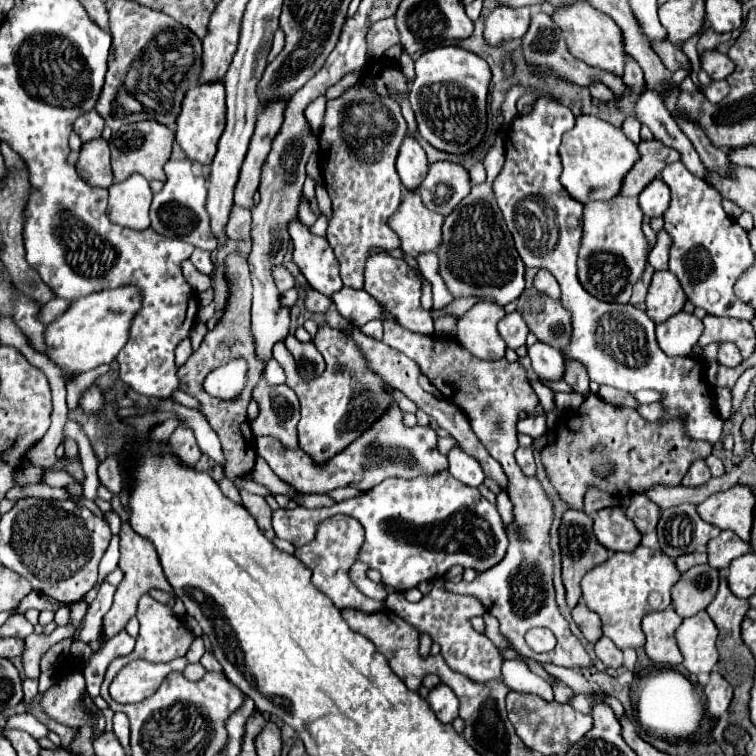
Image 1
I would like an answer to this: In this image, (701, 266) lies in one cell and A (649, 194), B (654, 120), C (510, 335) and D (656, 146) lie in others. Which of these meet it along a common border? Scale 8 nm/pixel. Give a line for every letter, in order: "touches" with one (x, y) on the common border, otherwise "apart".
A: touches (669, 194)
B: touches (690, 171)
C: apart
D: touches (666, 165)

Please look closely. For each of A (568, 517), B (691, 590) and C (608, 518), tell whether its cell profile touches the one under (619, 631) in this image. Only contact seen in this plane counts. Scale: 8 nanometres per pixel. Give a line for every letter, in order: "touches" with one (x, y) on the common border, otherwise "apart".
A: touches (587, 572)
B: touches (671, 588)
C: touches (625, 551)

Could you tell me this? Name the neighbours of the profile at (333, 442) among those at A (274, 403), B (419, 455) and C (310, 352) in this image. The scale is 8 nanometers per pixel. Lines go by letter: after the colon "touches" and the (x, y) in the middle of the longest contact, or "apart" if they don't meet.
A: touches (299, 412)
B: touches (347, 444)
C: touches (296, 362)

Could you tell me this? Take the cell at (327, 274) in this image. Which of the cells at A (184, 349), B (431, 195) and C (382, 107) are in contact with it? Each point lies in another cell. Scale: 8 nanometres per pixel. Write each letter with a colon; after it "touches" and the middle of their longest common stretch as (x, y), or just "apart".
A: apart
B: apart
C: touches (336, 260)

